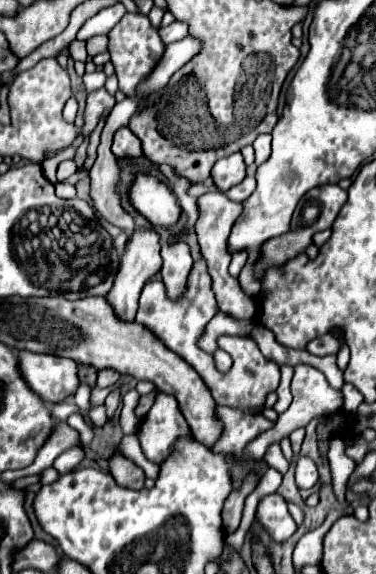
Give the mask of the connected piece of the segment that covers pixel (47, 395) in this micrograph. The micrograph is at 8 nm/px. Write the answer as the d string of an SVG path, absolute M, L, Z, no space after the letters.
M18 351L22 375L38 395L48 403L62 403L72 397L80 385L78 365L58 355Z

